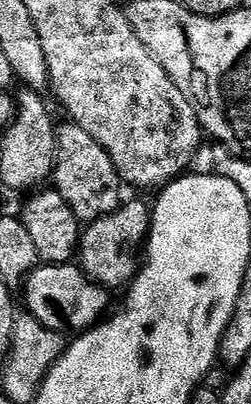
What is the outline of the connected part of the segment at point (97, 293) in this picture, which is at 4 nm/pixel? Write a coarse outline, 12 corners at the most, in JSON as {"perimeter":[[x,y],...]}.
{"perimeter":[[76,264],[24,280],[26,310],[49,329],[90,331],[110,292]]}

